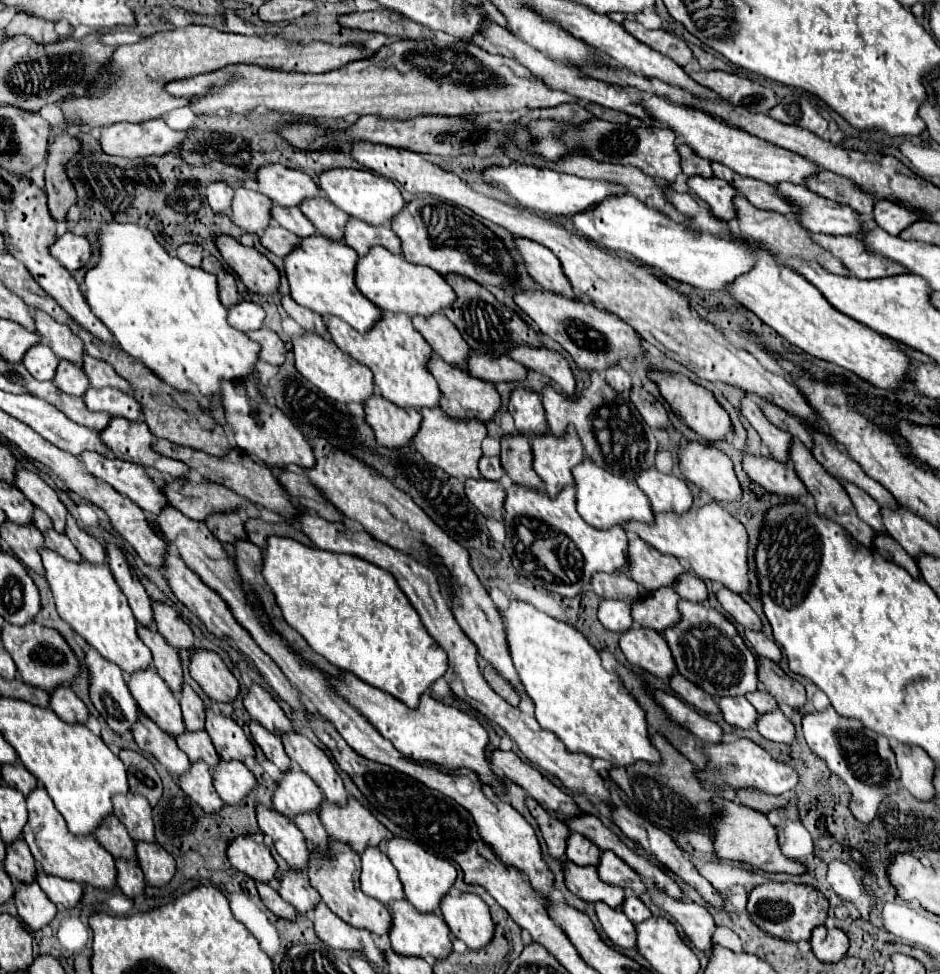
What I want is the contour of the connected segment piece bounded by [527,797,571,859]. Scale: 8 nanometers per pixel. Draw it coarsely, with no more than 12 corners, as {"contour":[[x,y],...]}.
{"contour":[[527,797],[549,855],[559,859],[571,835],[563,821],[551,817]]}

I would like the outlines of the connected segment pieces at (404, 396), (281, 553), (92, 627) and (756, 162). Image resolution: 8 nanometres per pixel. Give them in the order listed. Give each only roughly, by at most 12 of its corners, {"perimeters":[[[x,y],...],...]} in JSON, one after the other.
{"perimeters":[[[405,313],[359,333],[329,315],[333,343],[399,407],[437,407],[433,349]],[[269,537],[315,653],[417,709],[445,651],[389,571]],[[41,547],[57,611],[125,675],[147,669],[107,563]],[[657,95],[643,107],[697,155],[805,185],[823,167]]]}

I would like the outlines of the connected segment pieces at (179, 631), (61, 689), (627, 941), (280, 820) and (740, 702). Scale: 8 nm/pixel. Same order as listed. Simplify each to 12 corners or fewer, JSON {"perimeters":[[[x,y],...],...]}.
{"perimeters":[[[153,605],[157,631],[175,649],[191,649],[193,631],[171,605]],[[71,687],[49,693],[51,709],[67,723],[87,723],[87,707]],[[595,903],[605,933],[617,947],[635,949],[635,923],[621,909]],[[261,803],[261,833],[287,865],[305,869],[309,849],[299,827]],[[721,697],[717,705],[733,727],[751,729],[757,711],[745,697]]]}

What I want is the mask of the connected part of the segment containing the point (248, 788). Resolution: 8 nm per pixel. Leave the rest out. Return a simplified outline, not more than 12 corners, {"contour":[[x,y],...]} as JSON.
{"contour":[[221,759],[213,787],[225,803],[239,803],[257,787],[241,761]]}

